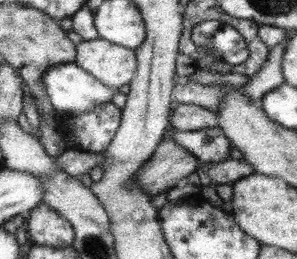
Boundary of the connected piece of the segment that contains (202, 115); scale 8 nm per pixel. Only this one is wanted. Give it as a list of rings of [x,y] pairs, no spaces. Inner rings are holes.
[[[179,103],[177,108],[173,109],[172,125],[181,132],[199,132],[218,127],[220,119],[205,107]]]

